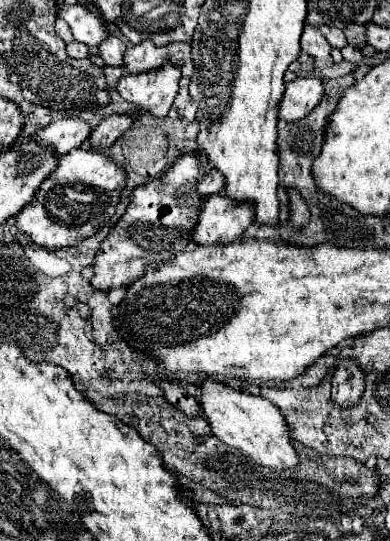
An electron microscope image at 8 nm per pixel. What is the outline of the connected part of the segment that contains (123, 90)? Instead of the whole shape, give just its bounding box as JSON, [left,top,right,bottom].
[117,63,181,117]

